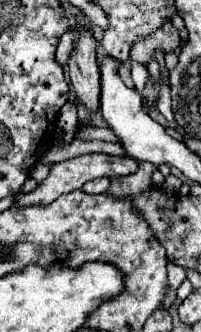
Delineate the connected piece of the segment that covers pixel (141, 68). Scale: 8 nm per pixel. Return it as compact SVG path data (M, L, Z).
M131 61L131 76L135 89L141 93L148 80L147 67L145 67L143 64Z

